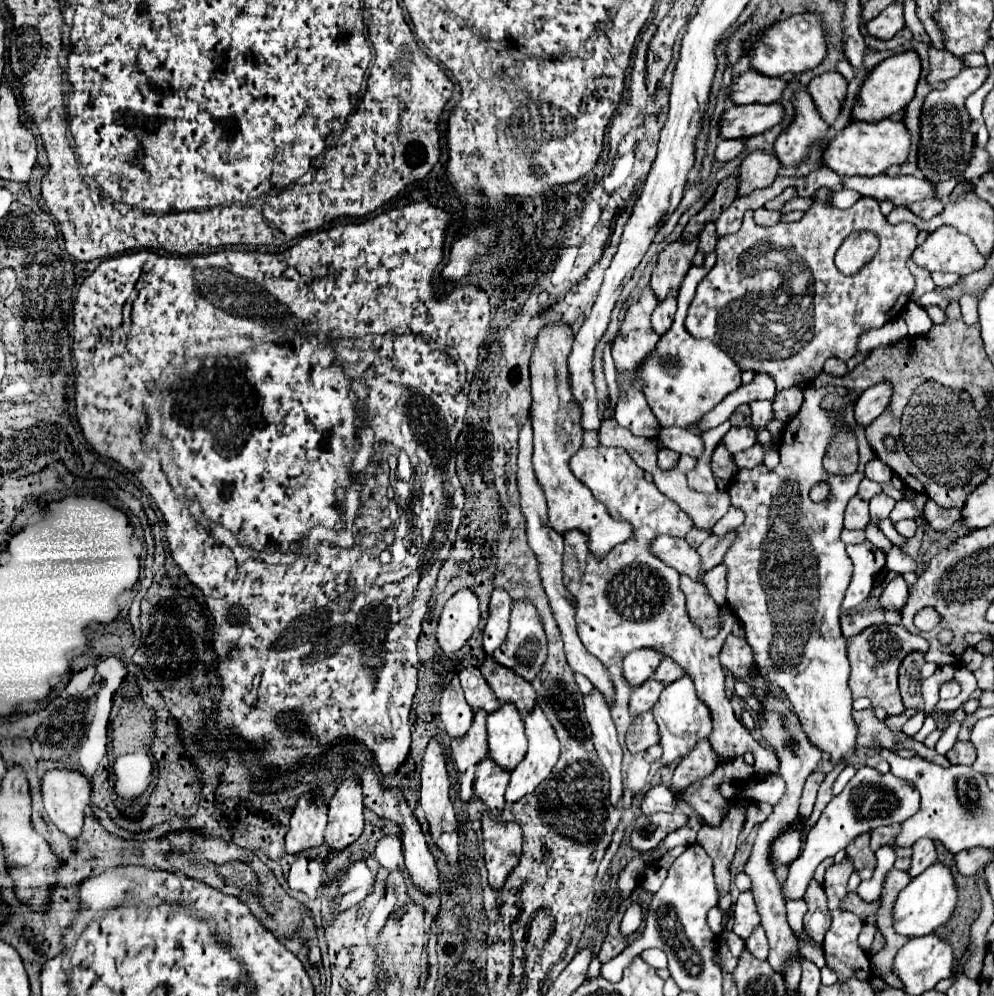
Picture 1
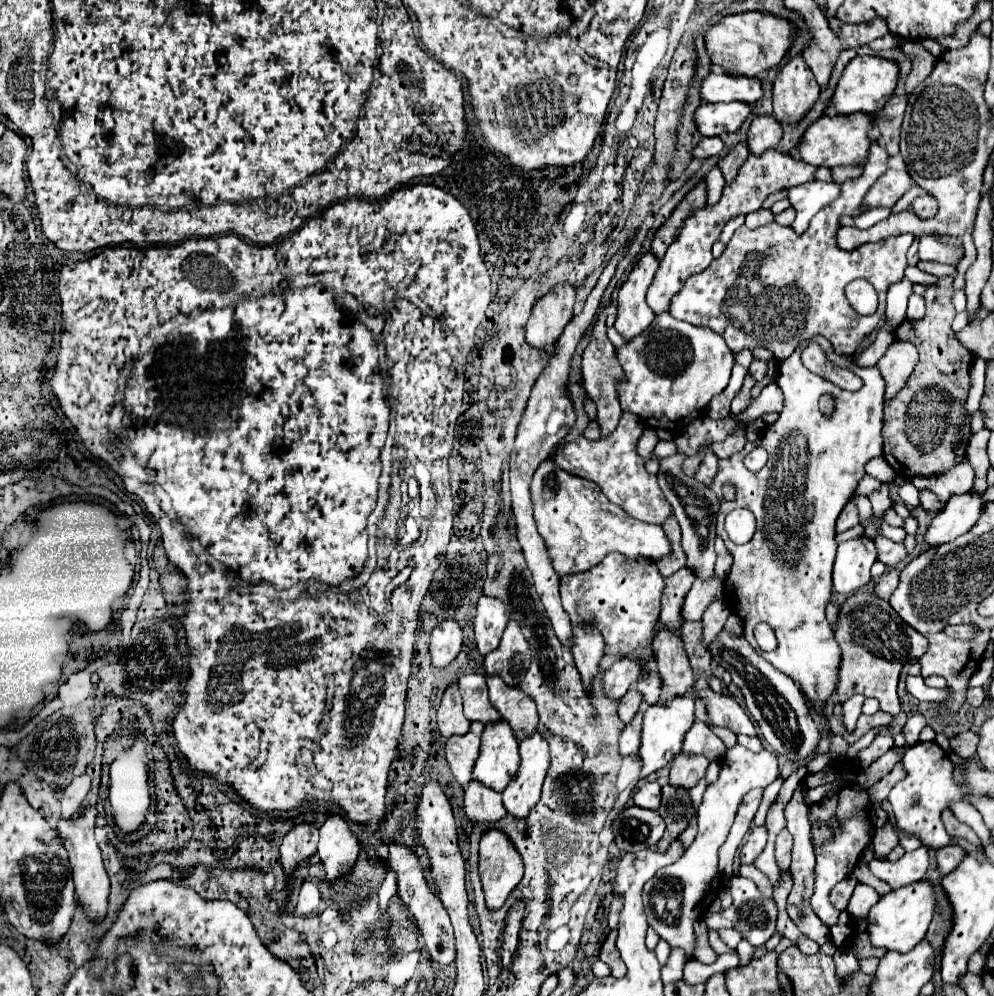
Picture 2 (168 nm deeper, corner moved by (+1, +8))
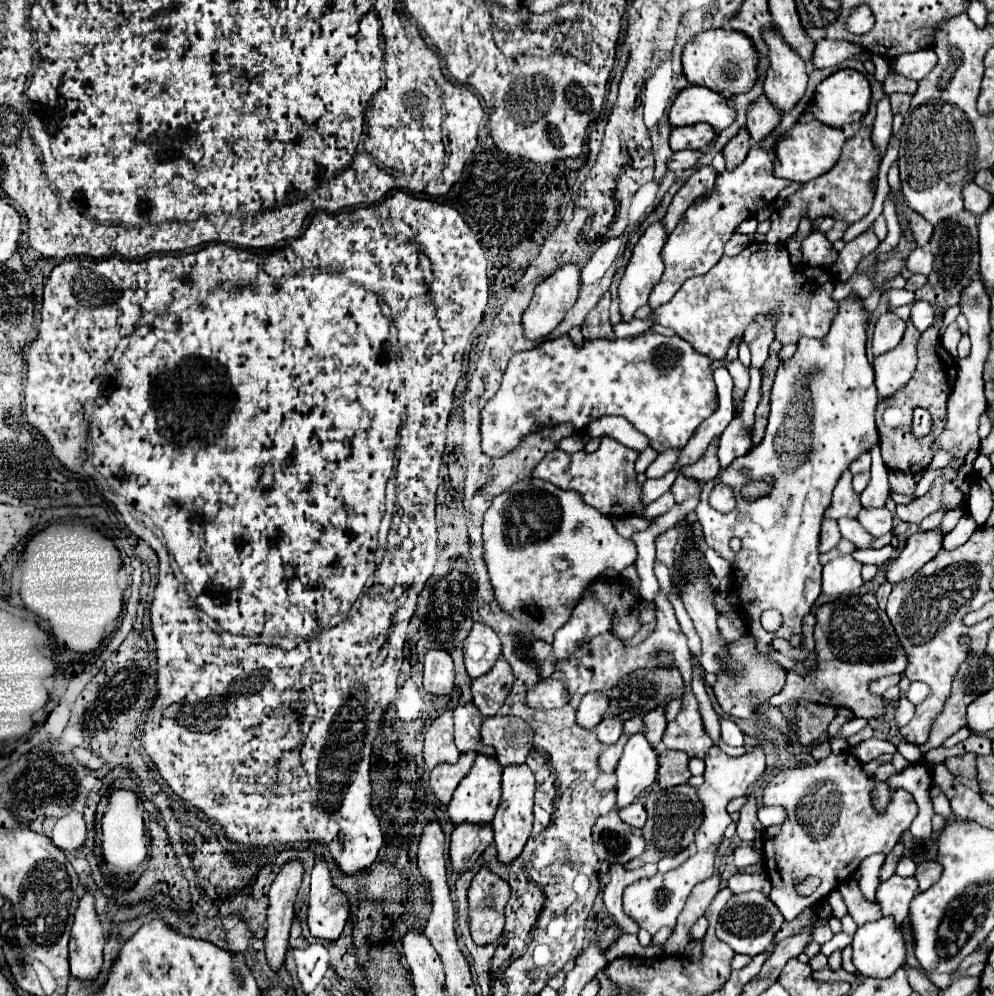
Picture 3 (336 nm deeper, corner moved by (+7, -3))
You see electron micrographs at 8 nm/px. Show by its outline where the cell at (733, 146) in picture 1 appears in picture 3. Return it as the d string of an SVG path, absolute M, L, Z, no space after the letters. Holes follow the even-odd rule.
M676 151L670 159L668 159L668 171L686 171L686 169L692 169L696 167L700 159L700 153L698 151Z

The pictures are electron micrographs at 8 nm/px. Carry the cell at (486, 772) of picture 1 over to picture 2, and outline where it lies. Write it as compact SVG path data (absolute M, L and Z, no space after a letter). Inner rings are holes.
M472 780L464 792L464 810L472 822L496 822L506 816L502 794Z

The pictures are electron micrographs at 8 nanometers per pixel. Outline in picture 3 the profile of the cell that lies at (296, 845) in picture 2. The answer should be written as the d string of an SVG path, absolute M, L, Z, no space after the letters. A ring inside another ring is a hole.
M286 863L270 887L270 907L268 907L268 933L264 937L264 953L272 971L284 965L288 951L290 925L294 921L294 899L302 881L302 863Z

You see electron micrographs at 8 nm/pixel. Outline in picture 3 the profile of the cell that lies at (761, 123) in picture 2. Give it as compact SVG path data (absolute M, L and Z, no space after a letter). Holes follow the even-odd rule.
M762 93L750 107L748 107L748 121L746 127L754 141L762 141L776 125L780 123L780 111L768 103L768 97Z

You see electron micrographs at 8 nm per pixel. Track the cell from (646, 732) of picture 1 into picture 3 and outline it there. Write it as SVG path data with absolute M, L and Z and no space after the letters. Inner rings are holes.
M622 735L616 745L604 747L604 751L602 751L600 757L598 757L598 767L600 767L602 773L614 773L614 769L616 769L616 765L618 765L618 759L620 759L620 755L622 755L622 749L624 749L626 741L628 741L628 737Z

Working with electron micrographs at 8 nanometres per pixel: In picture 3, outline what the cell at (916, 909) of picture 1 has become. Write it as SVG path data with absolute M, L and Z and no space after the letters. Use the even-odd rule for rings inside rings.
M882 917L878 921L866 923L862 925L856 933L854 933L854 941L852 941L852 963L856 967L856 971L862 977L874 977L874 979L886 979L890 977L898 967L902 967L906 961L906 945L904 945L904 937L902 931L894 925L892 917Z

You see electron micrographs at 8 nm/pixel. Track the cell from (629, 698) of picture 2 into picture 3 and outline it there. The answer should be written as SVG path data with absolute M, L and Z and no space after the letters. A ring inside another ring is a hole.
M606 717L606 719L602 719L594 727L594 733L596 733L596 739L600 739L600 743L612 745L622 735L622 719L618 719L618 717Z

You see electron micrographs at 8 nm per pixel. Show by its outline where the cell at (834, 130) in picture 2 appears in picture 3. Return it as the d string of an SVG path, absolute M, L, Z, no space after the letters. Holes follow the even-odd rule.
M812 119L810 123L796 123L786 131L786 135L780 137L780 141L774 147L774 153L776 153L776 159L772 161L774 175L796 183L812 181L834 167L834 163L840 159L844 141L846 141L846 135L842 133L842 129L828 127L816 119Z

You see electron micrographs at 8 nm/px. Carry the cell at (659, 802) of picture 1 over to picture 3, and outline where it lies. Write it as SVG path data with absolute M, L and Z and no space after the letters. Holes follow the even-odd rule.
M634 801L632 805L620 809L620 819L624 823L628 823L630 827L636 827L636 829L642 829L644 823L646 823L646 811L644 811L644 805L640 801Z

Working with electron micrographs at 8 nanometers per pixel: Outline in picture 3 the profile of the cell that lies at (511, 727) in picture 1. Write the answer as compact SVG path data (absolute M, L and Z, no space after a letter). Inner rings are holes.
M478 755L474 761L472 771L460 781L460 785L454 791L452 801L448 803L448 817L454 825L460 823L474 823L474 825L484 825L492 821L492 815L496 813L498 801L500 801L500 779L502 779L502 767L494 757Z

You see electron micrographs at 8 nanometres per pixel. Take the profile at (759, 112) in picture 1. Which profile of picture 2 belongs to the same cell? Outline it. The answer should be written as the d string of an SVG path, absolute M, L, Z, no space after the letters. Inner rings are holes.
M702 104L696 110L696 124L702 136L720 136L722 132L736 132L748 114L754 110L750 104Z

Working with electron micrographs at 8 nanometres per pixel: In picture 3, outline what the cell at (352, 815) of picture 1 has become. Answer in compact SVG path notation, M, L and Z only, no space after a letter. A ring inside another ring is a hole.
M318 861L312 871L312 887L308 901L308 929L316 939L336 941L348 919L348 899L332 885L330 871Z

